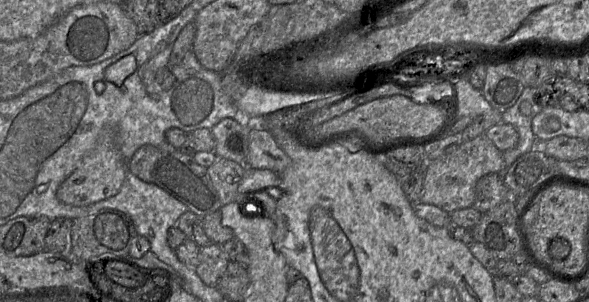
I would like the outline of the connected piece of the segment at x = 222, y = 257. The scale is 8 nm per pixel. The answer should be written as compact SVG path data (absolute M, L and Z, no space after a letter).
M210 243L200 248L199 264L195 271L208 286L216 286L229 263L221 245Z

